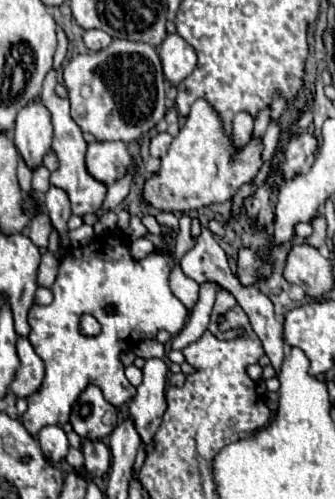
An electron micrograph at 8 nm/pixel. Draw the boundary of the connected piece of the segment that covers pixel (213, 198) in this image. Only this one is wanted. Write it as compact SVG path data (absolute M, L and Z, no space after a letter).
M197 100L191 106L191 112L187 116L185 126L173 138L167 156L161 158L161 170L159 170L159 174L155 174L151 180L145 182L145 190L143 190L145 192L145 202L151 204L153 208L169 210L169 212L189 212L189 210L197 210L201 206L209 206L211 202L227 202L227 200L231 200L237 194L237 190L243 184L251 184L255 180L257 172L263 166L261 154L263 154L263 142L261 142L261 138L251 136L251 140L243 148L237 148L235 142L233 142L233 138L225 134L223 120L213 110L213 106L207 100Z

